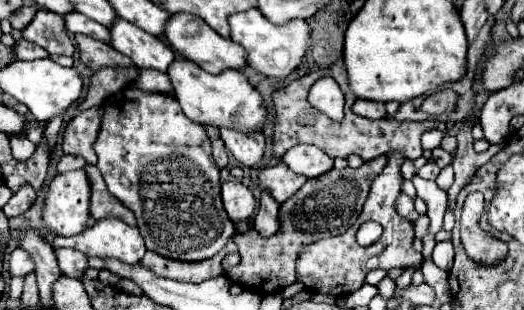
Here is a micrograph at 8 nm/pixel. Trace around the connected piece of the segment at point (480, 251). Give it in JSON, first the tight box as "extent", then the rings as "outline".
{"extent":[461,192,507,264],"outline":[[[481,192],[469,194],[464,202],[463,216],[461,216],[461,242],[467,254],[475,262],[491,264],[505,258],[507,244],[481,228],[479,218],[483,212],[485,212],[483,194]]]}

